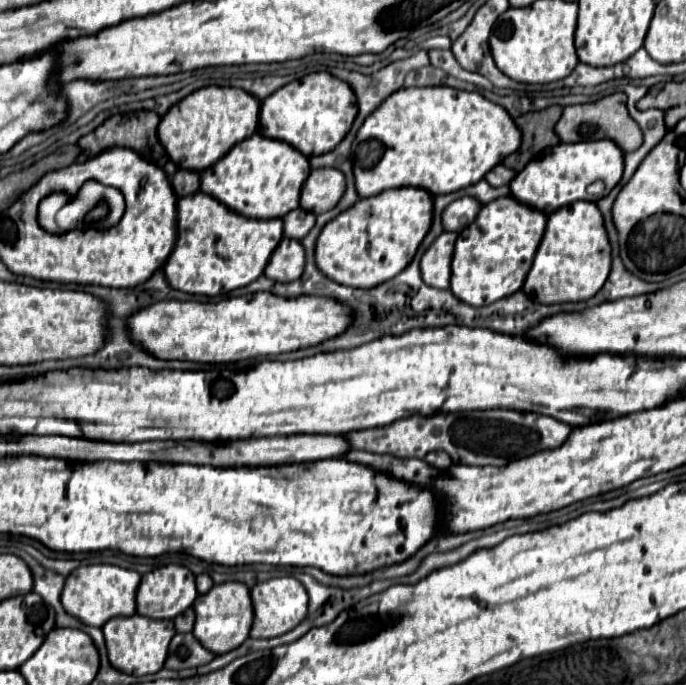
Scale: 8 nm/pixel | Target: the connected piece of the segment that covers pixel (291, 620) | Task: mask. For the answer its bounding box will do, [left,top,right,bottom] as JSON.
[251,578,309,638]

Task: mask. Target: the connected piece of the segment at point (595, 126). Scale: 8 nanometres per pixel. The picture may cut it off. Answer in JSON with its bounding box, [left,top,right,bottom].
[555,92,643,152]

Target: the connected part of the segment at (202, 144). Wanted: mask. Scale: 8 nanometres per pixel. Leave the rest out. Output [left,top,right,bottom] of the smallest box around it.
[157,86,261,172]

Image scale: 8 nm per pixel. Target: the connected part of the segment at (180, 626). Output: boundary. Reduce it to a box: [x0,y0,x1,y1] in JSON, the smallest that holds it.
[175,608,195,632]

